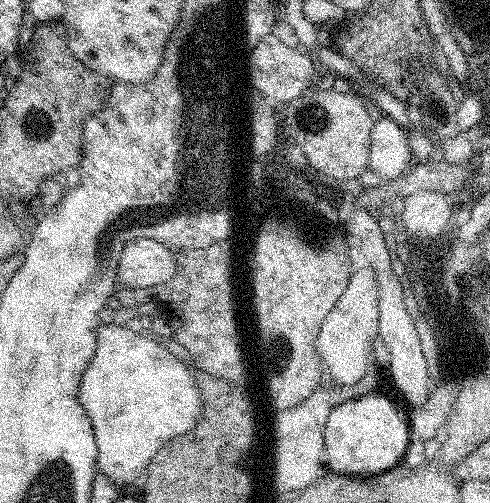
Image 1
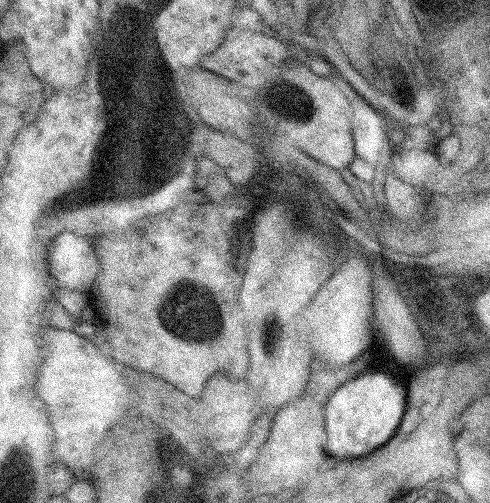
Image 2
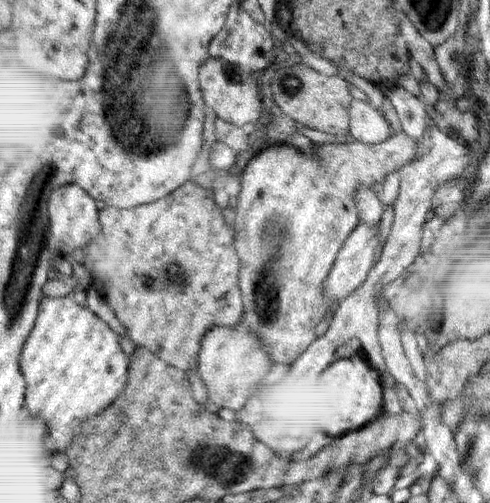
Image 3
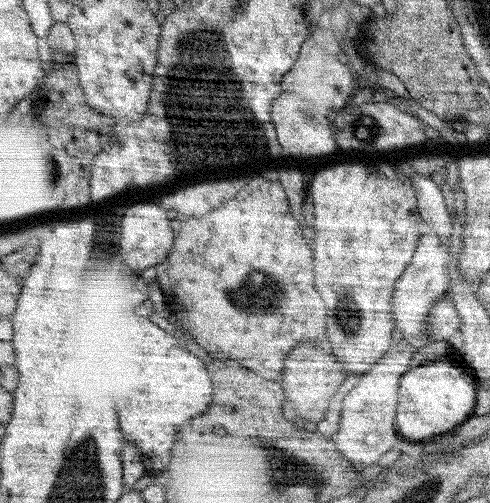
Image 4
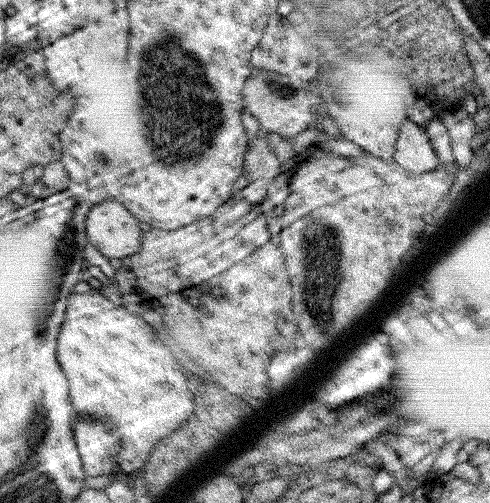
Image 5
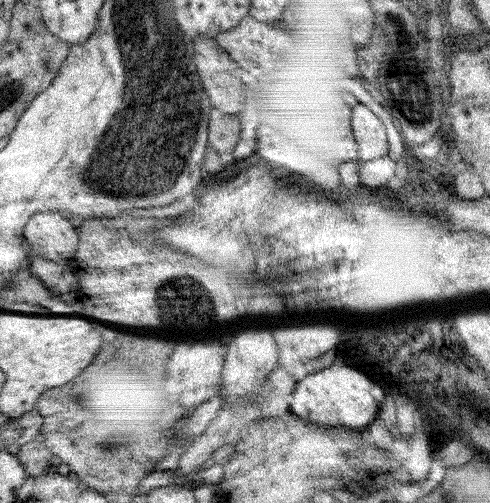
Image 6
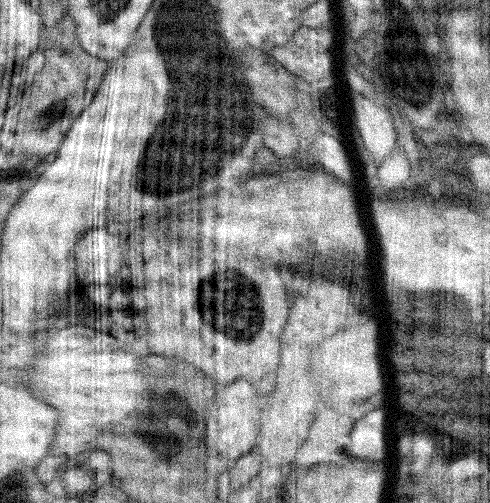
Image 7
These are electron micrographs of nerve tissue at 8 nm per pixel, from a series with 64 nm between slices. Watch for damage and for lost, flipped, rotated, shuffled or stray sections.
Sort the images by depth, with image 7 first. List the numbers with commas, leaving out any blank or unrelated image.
7, 6, 2, 1, 4, 3, 5

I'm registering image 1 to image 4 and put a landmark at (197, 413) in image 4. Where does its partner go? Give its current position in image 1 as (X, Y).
(188, 436)

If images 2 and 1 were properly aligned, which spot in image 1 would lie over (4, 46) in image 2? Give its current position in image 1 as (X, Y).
(35, 21)

